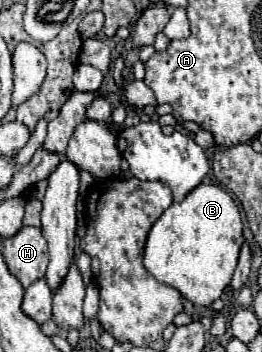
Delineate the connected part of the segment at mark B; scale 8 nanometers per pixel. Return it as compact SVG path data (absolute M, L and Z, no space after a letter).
M200 184L154 222L144 246L144 266L162 284L176 288L196 306L210 306L228 286L242 248L242 220L236 202L216 184Z

